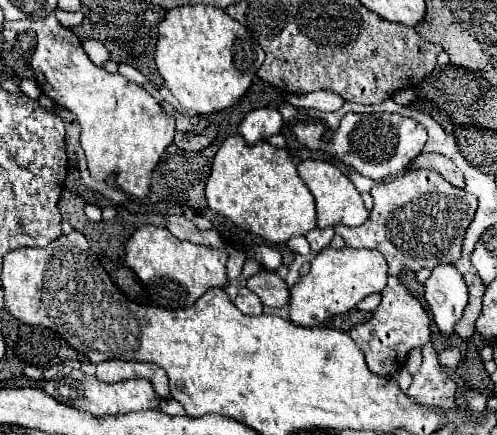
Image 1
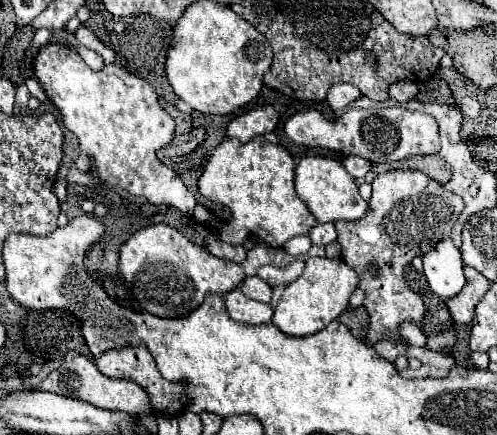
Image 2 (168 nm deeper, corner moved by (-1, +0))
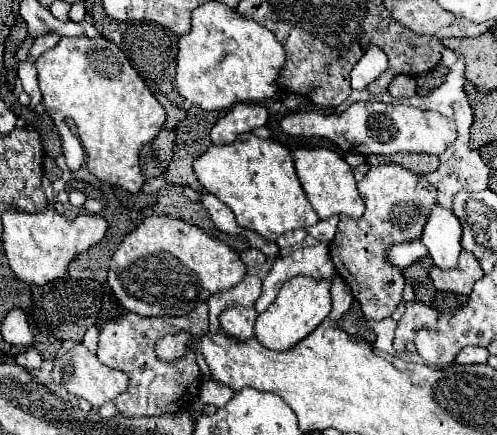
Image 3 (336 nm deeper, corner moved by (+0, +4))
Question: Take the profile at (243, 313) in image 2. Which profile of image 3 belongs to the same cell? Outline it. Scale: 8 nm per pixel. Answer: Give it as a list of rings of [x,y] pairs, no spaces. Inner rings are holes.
[[[233,305],[233,307],[227,307],[219,315],[219,323],[221,323],[223,331],[227,331],[227,335],[231,335],[235,339],[249,339],[253,335],[257,315],[259,313],[253,307]]]

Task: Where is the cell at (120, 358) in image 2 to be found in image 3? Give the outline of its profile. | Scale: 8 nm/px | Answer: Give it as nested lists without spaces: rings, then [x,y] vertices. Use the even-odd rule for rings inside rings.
[[[207,303],[197,305],[193,313],[185,317],[141,317],[135,313],[125,313],[119,319],[107,321],[101,328],[97,349],[97,357],[103,365],[111,369],[119,369],[129,377],[129,387],[123,395],[117,397],[115,405],[125,417],[139,417],[139,415],[165,415],[165,413],[179,413],[189,411],[199,395],[201,373],[195,361],[195,355],[183,357],[173,363],[163,363],[155,355],[155,343],[159,337],[169,335],[177,329],[185,329],[195,336],[197,341],[208,331],[209,309]]]

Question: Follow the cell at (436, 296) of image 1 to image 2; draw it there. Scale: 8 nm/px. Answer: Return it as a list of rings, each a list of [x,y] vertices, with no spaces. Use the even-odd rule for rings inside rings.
[[[444,237],[436,243],[432,251],[428,251],[424,257],[424,275],[430,283],[430,289],[442,297],[450,299],[460,293],[466,279],[462,273],[462,257],[458,247],[452,243],[450,237]]]

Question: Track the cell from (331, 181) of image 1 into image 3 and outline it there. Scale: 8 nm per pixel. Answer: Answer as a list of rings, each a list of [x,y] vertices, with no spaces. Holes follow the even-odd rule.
[[[297,149],[293,151],[293,161],[295,161],[295,169],[297,169],[297,177],[301,181],[301,187],[309,199],[309,203],[313,205],[315,213],[319,215],[319,219],[327,219],[331,215],[349,215],[349,217],[361,217],[365,211],[363,199],[357,193],[357,185],[355,185],[355,177],[351,167],[347,165],[345,159],[341,159],[335,151],[329,149]]]

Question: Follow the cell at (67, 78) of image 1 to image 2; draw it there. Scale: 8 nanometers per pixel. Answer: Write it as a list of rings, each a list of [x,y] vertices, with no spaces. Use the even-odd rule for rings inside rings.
[[[48,43],[40,49],[40,53],[34,59],[34,75],[38,83],[44,87],[48,99],[58,107],[62,115],[62,125],[78,137],[80,157],[76,159],[76,167],[80,171],[88,171],[88,157],[92,157],[96,163],[98,177],[108,185],[126,189],[132,195],[144,195],[154,205],[166,203],[182,213],[192,215],[196,205],[194,195],[176,175],[176,171],[168,169],[156,157],[156,151],[168,145],[174,137],[174,119],[160,107],[156,91],[144,79],[128,73],[116,63],[104,63],[100,71],[94,71],[82,61],[82,57],[76,51],[68,49],[62,43]]]

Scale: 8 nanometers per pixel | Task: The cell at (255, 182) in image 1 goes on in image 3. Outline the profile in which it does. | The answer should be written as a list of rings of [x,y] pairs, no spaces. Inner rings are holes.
[[[243,133],[233,143],[211,145],[195,161],[193,169],[199,183],[235,213],[239,227],[253,229],[267,241],[275,241],[285,231],[305,229],[319,221],[299,185],[289,149],[275,139],[259,139],[253,133]]]

